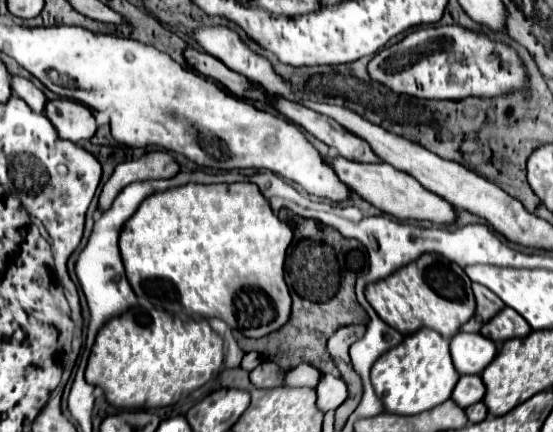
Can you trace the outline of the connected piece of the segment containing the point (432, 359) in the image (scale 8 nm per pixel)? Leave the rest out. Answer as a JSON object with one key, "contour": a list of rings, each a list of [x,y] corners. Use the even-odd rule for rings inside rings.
{"contour":[[[420,328],[418,332],[406,336],[402,344],[390,348],[374,362],[372,386],[376,390],[376,396],[382,400],[386,412],[412,416],[426,412],[452,396],[460,374],[452,364],[448,344],[450,342],[442,338],[436,330]]]}

